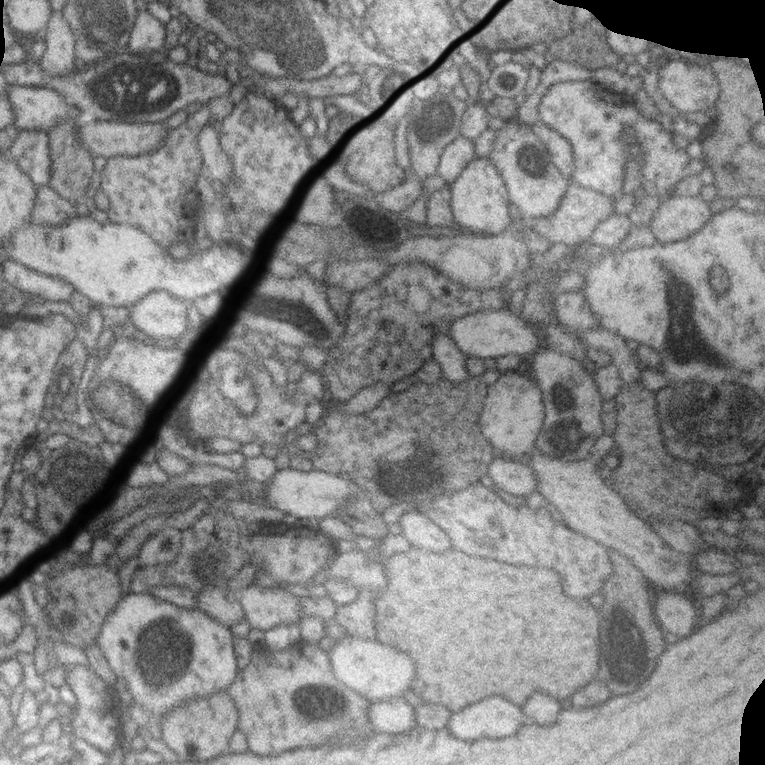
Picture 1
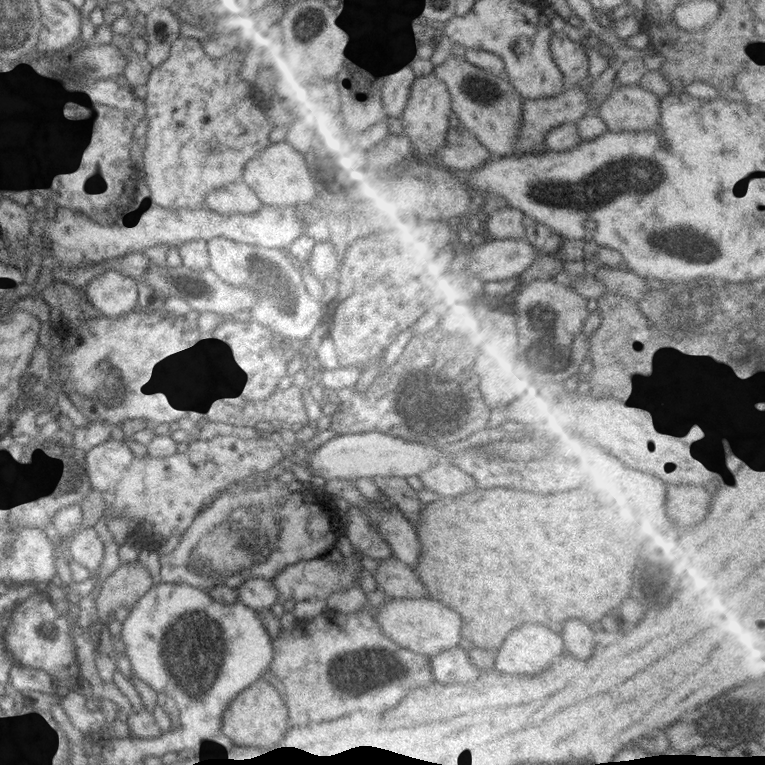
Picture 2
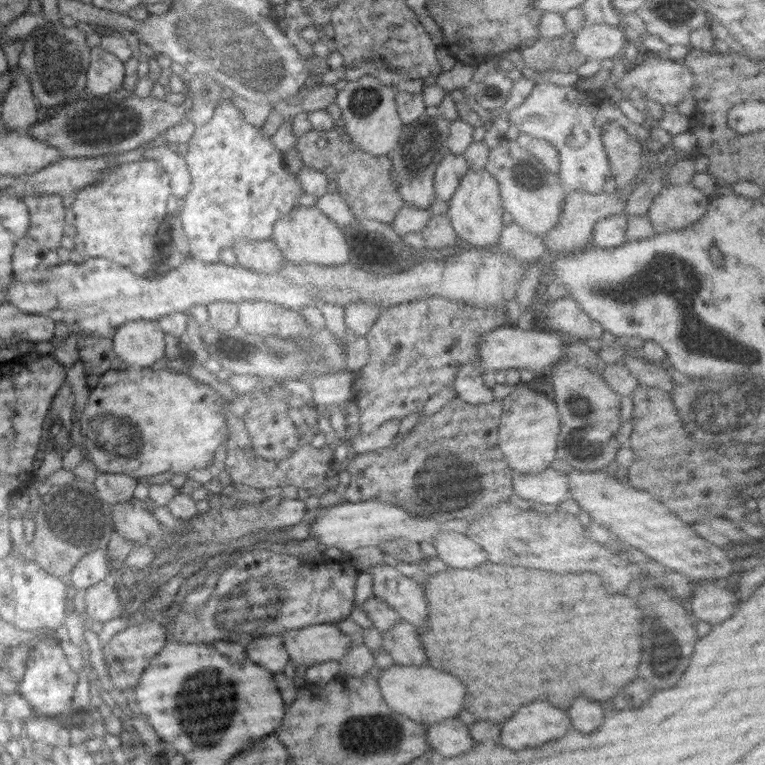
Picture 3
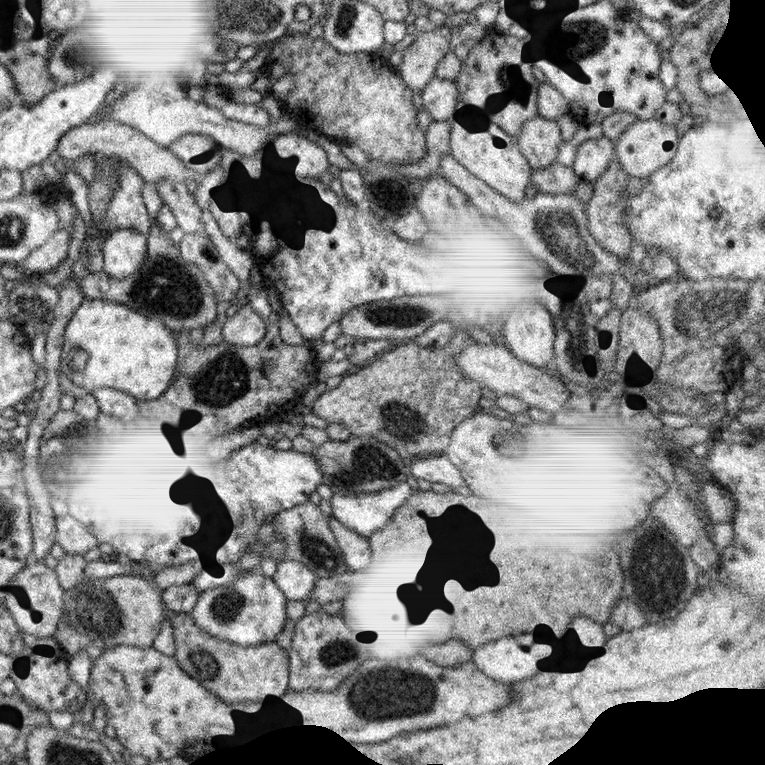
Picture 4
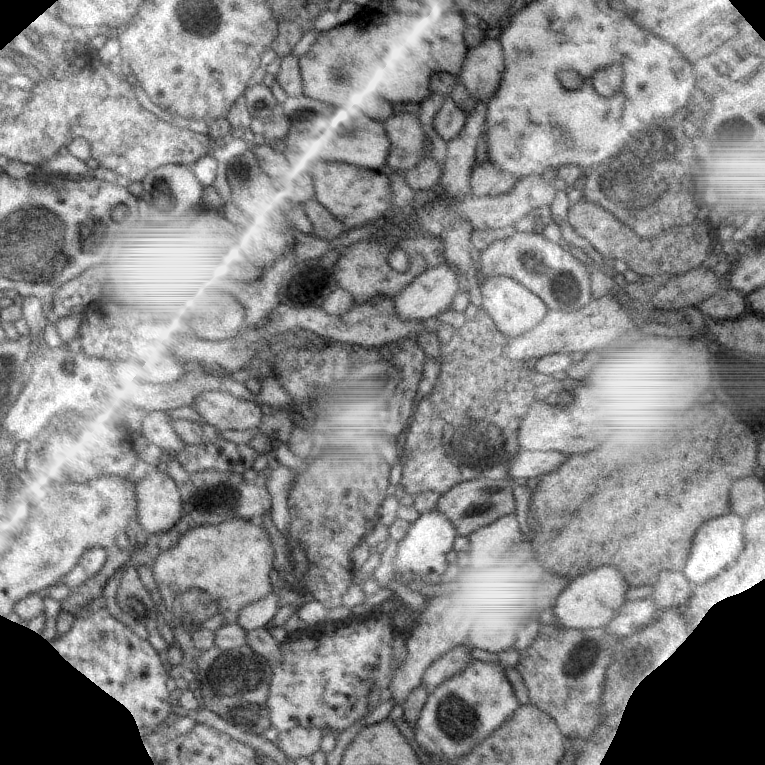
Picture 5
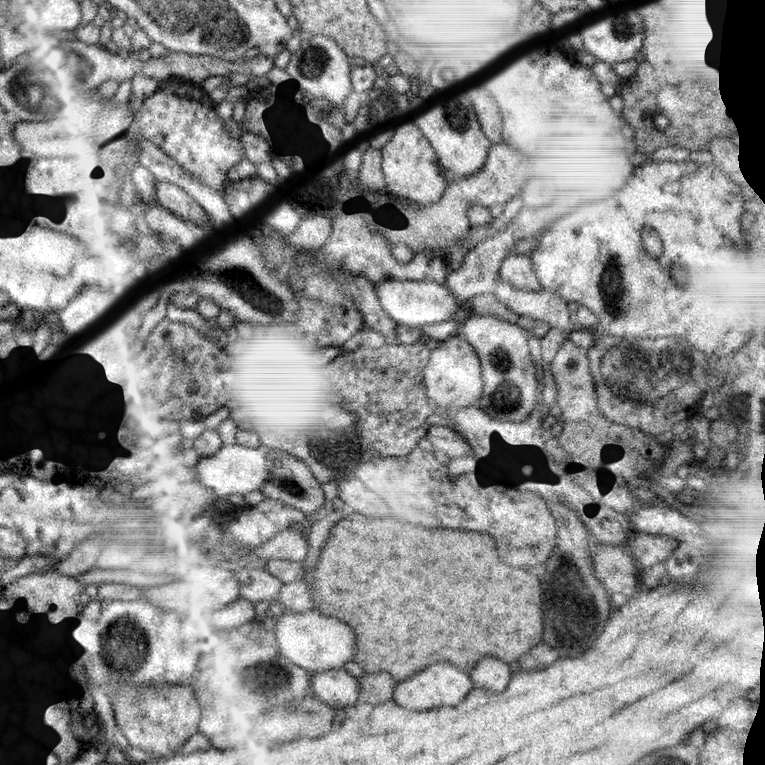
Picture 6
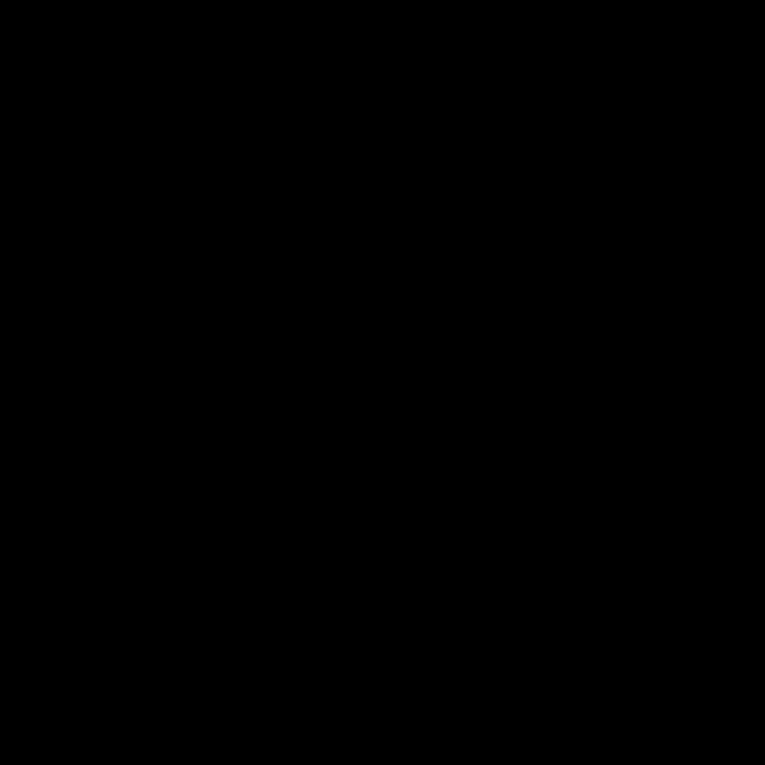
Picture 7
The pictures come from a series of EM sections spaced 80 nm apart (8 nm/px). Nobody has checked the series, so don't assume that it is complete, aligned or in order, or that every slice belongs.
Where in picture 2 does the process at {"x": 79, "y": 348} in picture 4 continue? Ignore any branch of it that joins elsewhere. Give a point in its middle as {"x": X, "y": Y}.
{"x": 141, "y": 366}

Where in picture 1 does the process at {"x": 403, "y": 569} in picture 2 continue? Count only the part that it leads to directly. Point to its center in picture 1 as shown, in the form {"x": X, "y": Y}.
{"x": 358, "y": 619}

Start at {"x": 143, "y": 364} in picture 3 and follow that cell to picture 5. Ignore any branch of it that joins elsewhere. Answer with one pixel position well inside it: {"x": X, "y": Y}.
{"x": 160, "y": 508}

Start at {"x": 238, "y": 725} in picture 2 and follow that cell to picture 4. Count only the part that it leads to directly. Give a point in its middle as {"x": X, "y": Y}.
{"x": 251, "y": 674}

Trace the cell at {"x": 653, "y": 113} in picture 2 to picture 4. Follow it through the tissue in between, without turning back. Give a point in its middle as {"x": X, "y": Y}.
{"x": 644, "y": 148}

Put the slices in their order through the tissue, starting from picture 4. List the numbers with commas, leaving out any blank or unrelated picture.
4, 5, 6, 1, 3, 2

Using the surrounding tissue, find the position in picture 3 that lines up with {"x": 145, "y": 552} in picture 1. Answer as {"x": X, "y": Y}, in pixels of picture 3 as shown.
{"x": 184, "y": 605}

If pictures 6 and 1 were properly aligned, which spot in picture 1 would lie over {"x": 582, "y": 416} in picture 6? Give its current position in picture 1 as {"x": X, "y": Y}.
{"x": 639, "y": 453}

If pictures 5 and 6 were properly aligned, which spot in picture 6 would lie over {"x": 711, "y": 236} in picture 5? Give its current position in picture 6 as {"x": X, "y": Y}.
{"x": 643, "y": 463}

